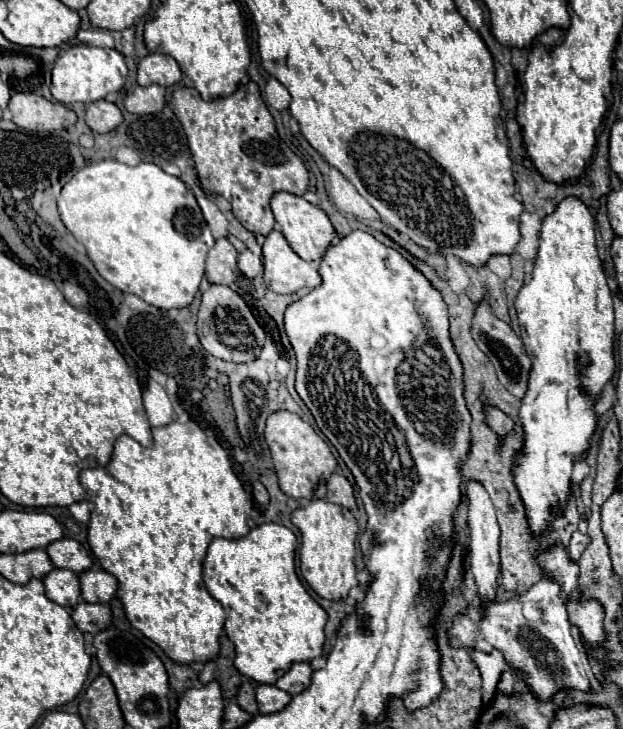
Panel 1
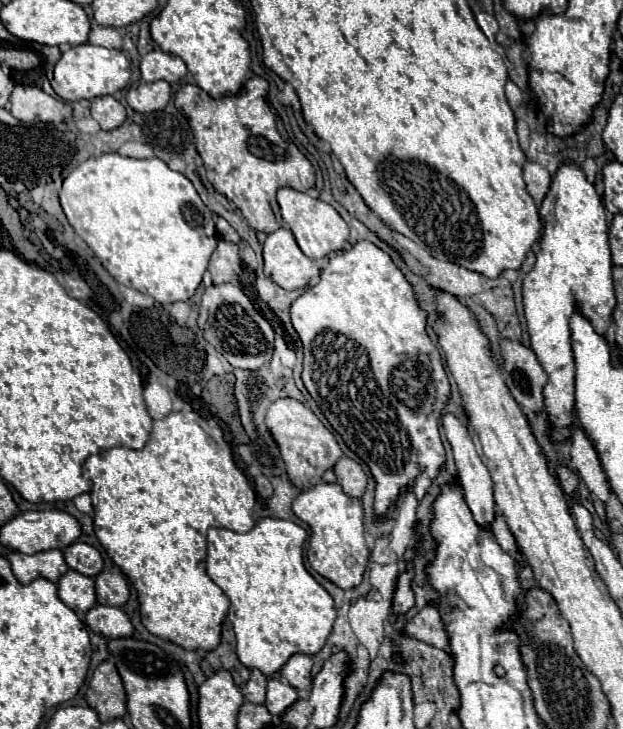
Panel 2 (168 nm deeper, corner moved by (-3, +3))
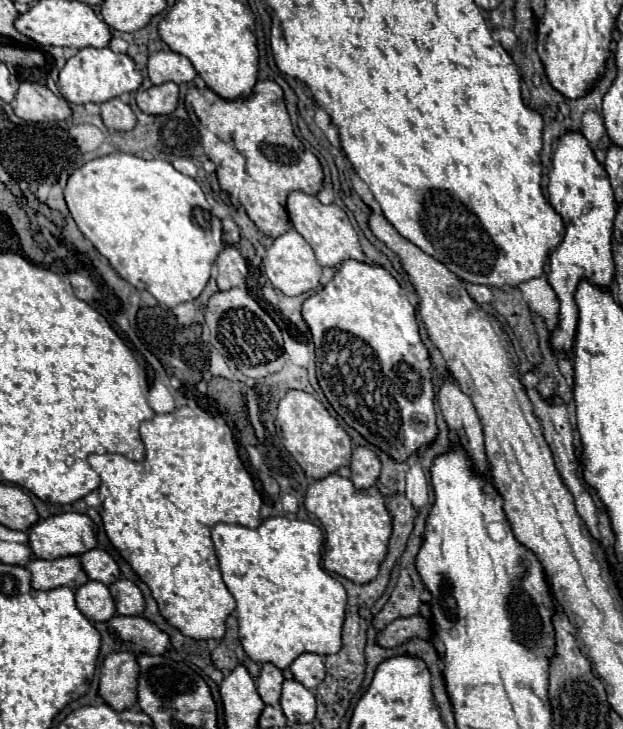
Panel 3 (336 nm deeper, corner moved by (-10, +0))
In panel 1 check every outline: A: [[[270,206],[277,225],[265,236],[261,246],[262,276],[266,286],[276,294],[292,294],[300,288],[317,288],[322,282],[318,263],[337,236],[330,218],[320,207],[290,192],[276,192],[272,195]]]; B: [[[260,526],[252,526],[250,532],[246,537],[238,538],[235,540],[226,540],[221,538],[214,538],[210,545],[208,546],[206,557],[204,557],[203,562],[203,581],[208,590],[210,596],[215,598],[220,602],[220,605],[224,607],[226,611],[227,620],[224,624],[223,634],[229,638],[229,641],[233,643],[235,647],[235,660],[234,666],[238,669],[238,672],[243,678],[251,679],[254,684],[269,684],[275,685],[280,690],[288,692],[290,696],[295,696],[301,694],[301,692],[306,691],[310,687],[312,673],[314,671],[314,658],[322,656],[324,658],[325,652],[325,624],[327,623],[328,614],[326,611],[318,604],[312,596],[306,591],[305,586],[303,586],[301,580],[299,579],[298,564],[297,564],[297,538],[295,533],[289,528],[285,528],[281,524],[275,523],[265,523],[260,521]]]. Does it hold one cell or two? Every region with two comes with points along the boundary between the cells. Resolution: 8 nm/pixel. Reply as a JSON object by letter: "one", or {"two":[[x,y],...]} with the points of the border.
{"A":{"two":[[276,228],[283,235],[285,241],[303,259],[317,264]]},"B":{"two":[[312,664],[306,661],[295,662],[275,684]]}}

